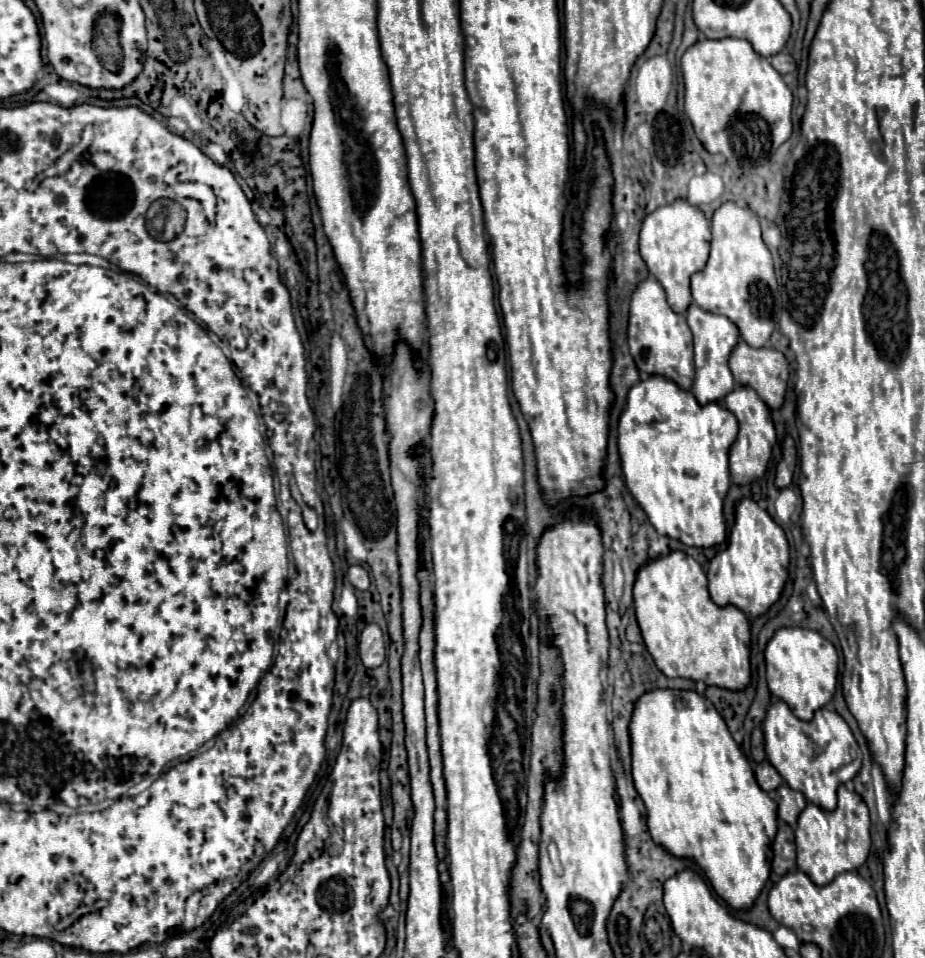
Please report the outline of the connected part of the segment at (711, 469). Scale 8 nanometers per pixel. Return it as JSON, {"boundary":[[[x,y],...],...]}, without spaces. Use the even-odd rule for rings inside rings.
{"boundary":[[[652,375],[630,389],[626,409],[620,415],[618,431],[622,471],[626,487],[660,535],[682,541],[690,547],[706,549],[726,541],[724,497],[732,485],[728,471],[728,453],[732,441],[736,441],[736,433],[736,417],[728,413],[728,409],[724,409],[720,403],[708,403],[702,407],[690,391],[680,389],[666,377]]]}

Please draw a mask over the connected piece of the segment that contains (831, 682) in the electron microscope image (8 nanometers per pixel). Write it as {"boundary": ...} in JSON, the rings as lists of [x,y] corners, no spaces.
{"boundary":[[[782,627],[766,645],[766,677],[772,695],[782,699],[796,717],[810,721],[816,709],[832,701],[838,683],[838,653],[820,633],[800,627]]]}

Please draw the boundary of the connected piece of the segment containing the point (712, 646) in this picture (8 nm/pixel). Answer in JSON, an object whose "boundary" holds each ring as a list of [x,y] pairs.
{"boundary":[[[682,551],[642,567],[634,585],[636,619],[656,667],[670,679],[682,677],[744,691],[750,683],[750,623],[738,607],[718,607],[708,595],[706,573]]]}

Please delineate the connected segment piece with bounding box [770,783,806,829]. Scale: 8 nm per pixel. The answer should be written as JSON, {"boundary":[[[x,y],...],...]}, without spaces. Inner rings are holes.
{"boundary":[[[786,783],[772,791],[770,797],[778,803],[778,817],[782,821],[786,821],[792,829],[796,829],[796,821],[798,821],[798,815],[802,813],[802,809],[806,807],[806,797],[800,793],[800,791],[794,791],[790,789]]]}

